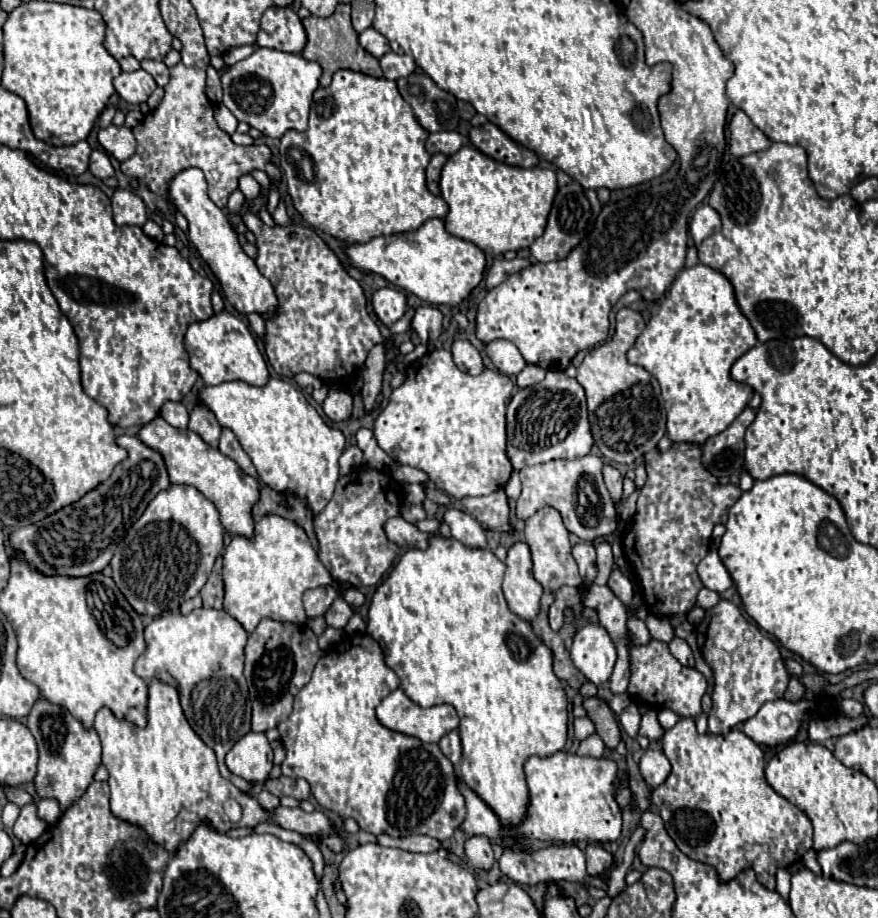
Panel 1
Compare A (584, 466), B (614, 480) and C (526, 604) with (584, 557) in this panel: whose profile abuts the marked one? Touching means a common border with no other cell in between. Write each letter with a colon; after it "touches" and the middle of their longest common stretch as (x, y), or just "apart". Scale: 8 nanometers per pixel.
A: touches (585, 541)
B: apart
C: apart

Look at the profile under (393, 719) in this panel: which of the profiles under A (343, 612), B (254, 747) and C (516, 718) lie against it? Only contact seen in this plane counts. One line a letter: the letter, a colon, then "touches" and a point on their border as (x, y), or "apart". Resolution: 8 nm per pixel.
A: apart
B: apart
C: touches (432, 704)

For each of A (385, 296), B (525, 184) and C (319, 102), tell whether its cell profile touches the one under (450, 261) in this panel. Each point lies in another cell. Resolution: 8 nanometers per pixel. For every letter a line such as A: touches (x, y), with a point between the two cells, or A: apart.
A: touches (401, 289)
B: touches (462, 238)
C: touches (396, 232)

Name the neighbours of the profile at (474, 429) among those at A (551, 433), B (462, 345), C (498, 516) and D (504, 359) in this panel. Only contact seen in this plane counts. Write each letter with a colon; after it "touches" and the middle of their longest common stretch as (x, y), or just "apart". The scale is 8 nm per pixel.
A: touches (506, 431)
B: touches (463, 370)
C: touches (481, 495)
D: touches (502, 373)

